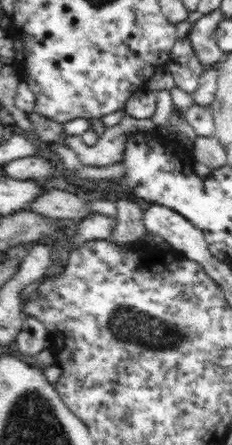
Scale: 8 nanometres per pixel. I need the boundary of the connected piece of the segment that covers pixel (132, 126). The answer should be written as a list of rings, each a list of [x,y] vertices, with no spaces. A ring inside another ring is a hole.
[[[125,114],[119,123],[105,129],[93,145],[85,145],[80,135],[69,134],[65,136],[64,143],[75,151],[83,165],[107,167],[121,162],[131,133],[147,132],[155,127],[151,118],[135,119]]]

